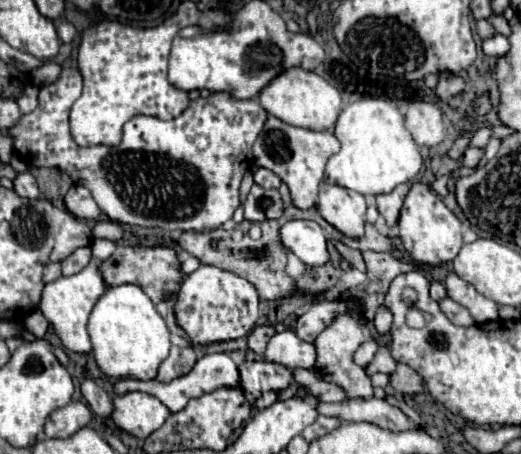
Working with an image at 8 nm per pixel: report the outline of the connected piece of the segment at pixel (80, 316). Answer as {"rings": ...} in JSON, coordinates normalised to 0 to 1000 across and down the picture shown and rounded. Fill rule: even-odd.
{"rings":[[[180,529],[177,546],[184,546],[184,551],[177,555],[173,581],[154,604],[115,608],[115,617],[104,617],[100,626],[88,626],[84,643],[81,643],[81,661],[77,661],[77,687],[100,714],[100,722],[111,736],[111,744],[119,749],[123,767],[134,771],[134,775],[154,775],[154,780],[177,775],[173,736],[165,727],[169,696],[173,696],[177,678],[184,674],[184,665],[196,656],[200,639],[203,639],[200,617],[188,604],[188,581],[192,581],[192,573],[200,573],[203,564],[211,564],[203,546],[223,546],[223,537],[211,533],[211,529]]]}

